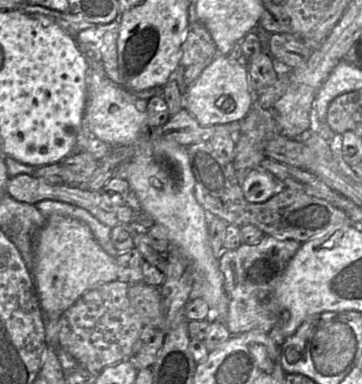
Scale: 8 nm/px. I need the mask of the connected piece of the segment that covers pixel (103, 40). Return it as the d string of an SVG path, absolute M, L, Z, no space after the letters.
M120 18L108 24L81 30L76 40L93 44L100 52L107 77L118 85L128 87L118 70L117 38L120 30Z

